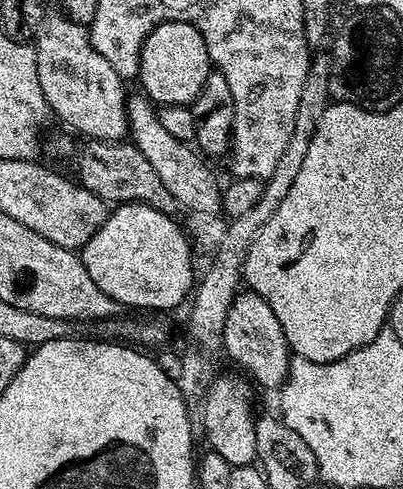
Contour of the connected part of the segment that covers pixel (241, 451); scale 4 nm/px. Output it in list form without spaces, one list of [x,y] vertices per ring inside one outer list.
[[[218,375],[207,387],[207,398],[204,399],[204,440],[209,448],[223,459],[228,459],[230,466],[254,465],[258,452],[256,451],[256,412],[254,401],[250,398],[252,385],[245,376],[223,377]]]

